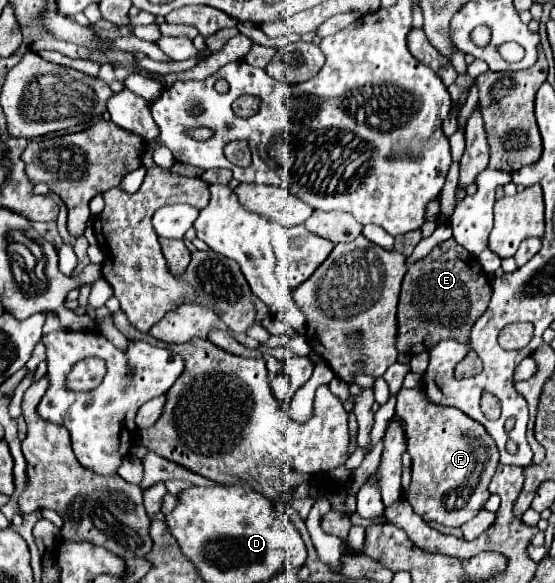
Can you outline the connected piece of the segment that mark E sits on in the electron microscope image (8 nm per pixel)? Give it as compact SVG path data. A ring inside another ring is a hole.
M453 238L435 246L425 258L411 264L403 278L397 312L397 350L411 356L431 350L443 338L465 342L471 326L485 312L489 298L491 286L475 256Z

